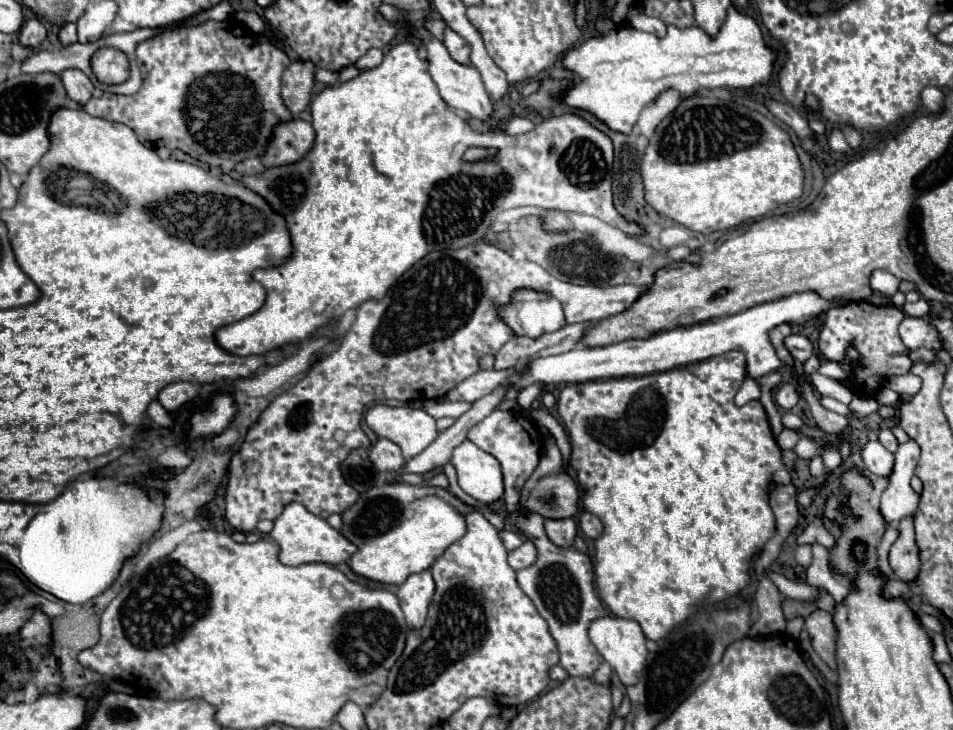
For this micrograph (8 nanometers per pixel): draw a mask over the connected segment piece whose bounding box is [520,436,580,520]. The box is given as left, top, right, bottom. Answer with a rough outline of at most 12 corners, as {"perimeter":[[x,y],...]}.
{"perimeter":[[556,440],[520,490],[520,512],[562,520],[578,512],[576,480]]}

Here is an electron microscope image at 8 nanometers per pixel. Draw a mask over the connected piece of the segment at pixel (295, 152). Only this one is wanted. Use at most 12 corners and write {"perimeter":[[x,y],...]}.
{"perimeter":[[290,120],[274,130],[262,162],[266,168],[302,160],[314,128]]}

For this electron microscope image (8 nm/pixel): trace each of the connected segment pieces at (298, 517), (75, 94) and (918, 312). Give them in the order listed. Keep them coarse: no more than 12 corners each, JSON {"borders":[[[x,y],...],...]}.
{"borders":[[[292,502],[276,518],[280,562],[348,562],[356,546]],[[80,70],[62,74],[68,96],[84,106],[92,98],[92,82]],[[924,298],[916,304],[904,302],[902,310],[906,316],[926,318],[928,304]]]}

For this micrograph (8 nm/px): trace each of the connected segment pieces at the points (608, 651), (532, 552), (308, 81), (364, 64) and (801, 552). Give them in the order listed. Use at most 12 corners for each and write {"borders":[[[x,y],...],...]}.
{"borders":[[[616,616],[592,622],[590,640],[624,686],[648,656],[640,624]],[[526,540],[508,554],[514,570],[532,566],[538,556],[536,546]],[[296,60],[282,76],[282,98],[294,118],[310,104],[312,62]],[[370,48],[360,60],[358,70],[376,68],[384,54],[378,48]],[[810,544],[796,548],[796,562],[804,568],[812,562]]]}

